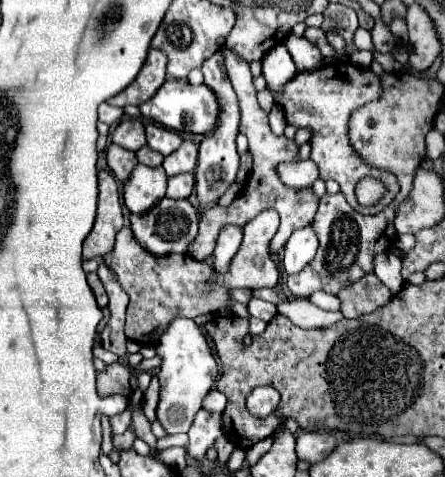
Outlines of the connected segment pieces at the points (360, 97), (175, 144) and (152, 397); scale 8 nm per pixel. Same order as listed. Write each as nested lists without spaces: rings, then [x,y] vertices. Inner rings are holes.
[[[330,63],[320,67],[318,71],[306,71],[306,73],[296,73],[296,77],[292,77],[282,93],[274,93],[272,89],[268,89],[274,95],[274,101],[282,107],[286,123],[294,125],[296,129],[310,129],[312,137],[310,137],[310,159],[318,165],[320,171],[320,179],[336,179],[348,199],[348,203],[360,211],[362,205],[358,205],[356,199],[356,185],[362,177],[372,176],[379,178],[382,182],[388,183],[388,191],[386,197],[382,197],[382,205],[386,207],[394,195],[398,193],[398,183],[394,179],[394,175],[386,171],[378,171],[372,169],[368,165],[364,165],[362,161],[358,161],[354,157],[354,151],[348,143],[348,135],[346,135],[346,125],[348,125],[348,117],[350,113],[380,97],[380,79],[378,75],[374,75],[370,69],[360,69],[352,63]]]
[[[154,123],[146,125],[146,137],[148,137],[148,145],[154,151],[162,153],[164,157],[170,155],[172,151],[176,151],[180,147],[180,143],[182,143],[182,137],[176,131],[170,131],[170,129],[154,125]]]
[[[152,377],[142,399],[142,411],[150,423],[156,421],[156,405],[158,405],[158,377]]]

